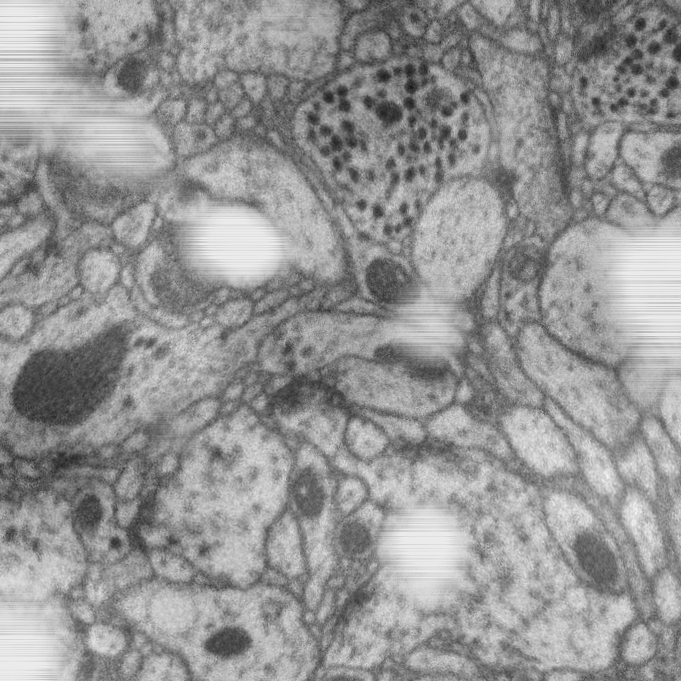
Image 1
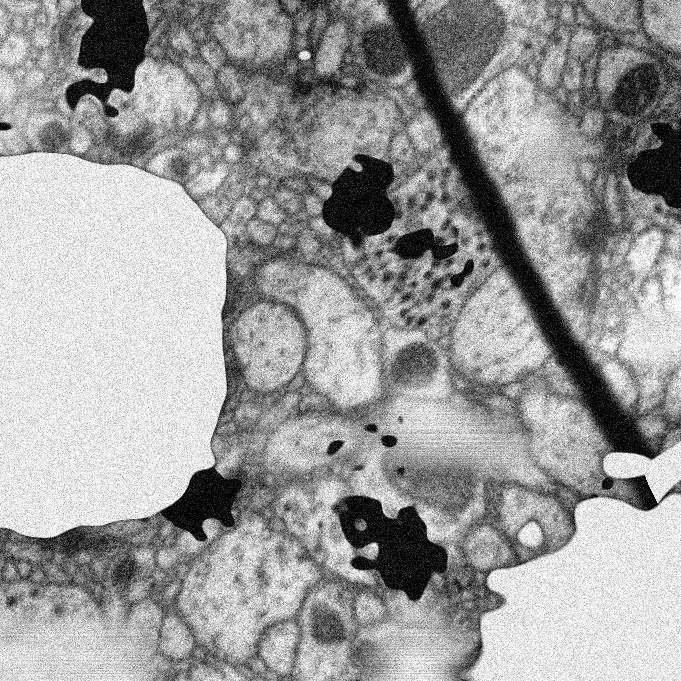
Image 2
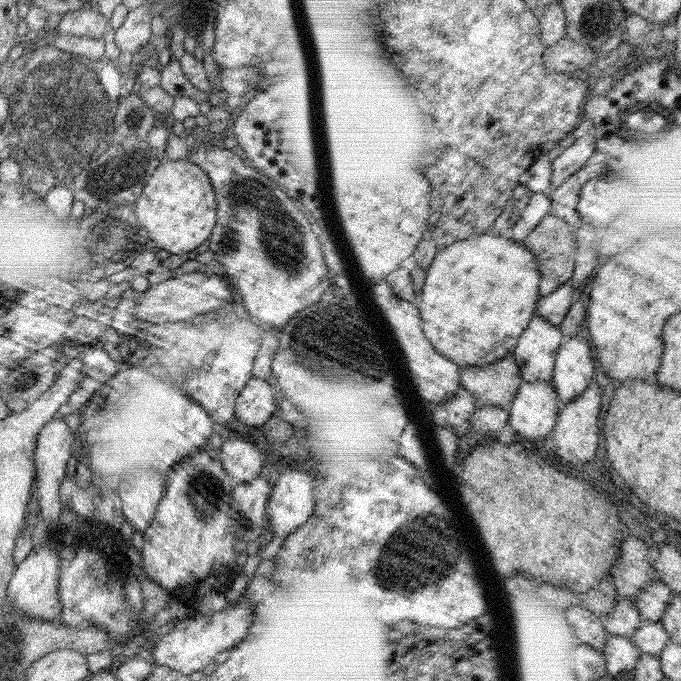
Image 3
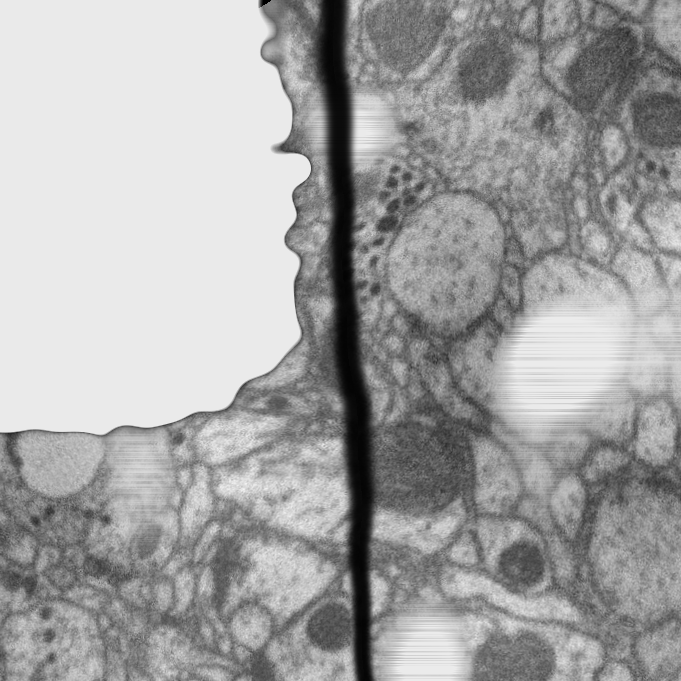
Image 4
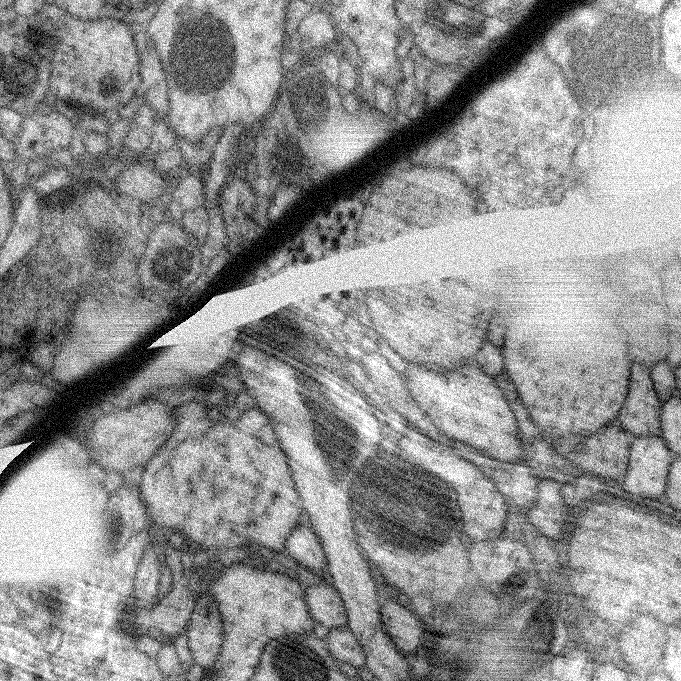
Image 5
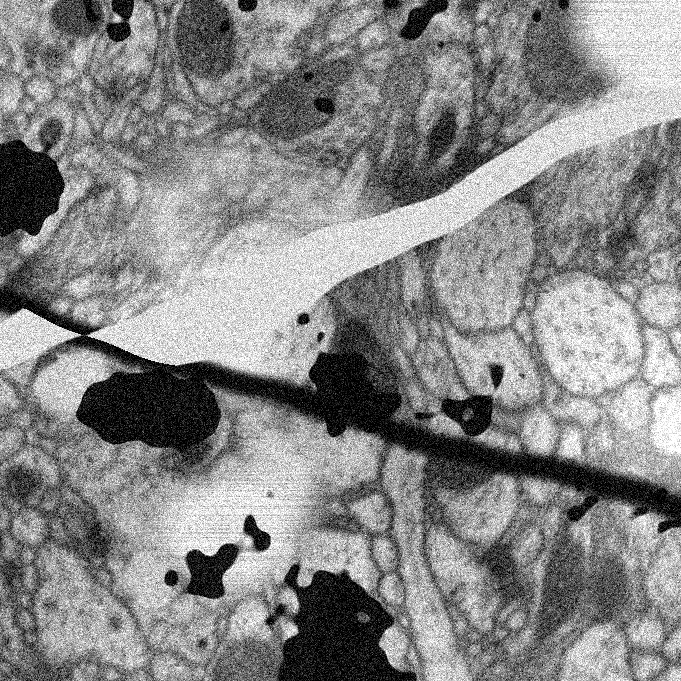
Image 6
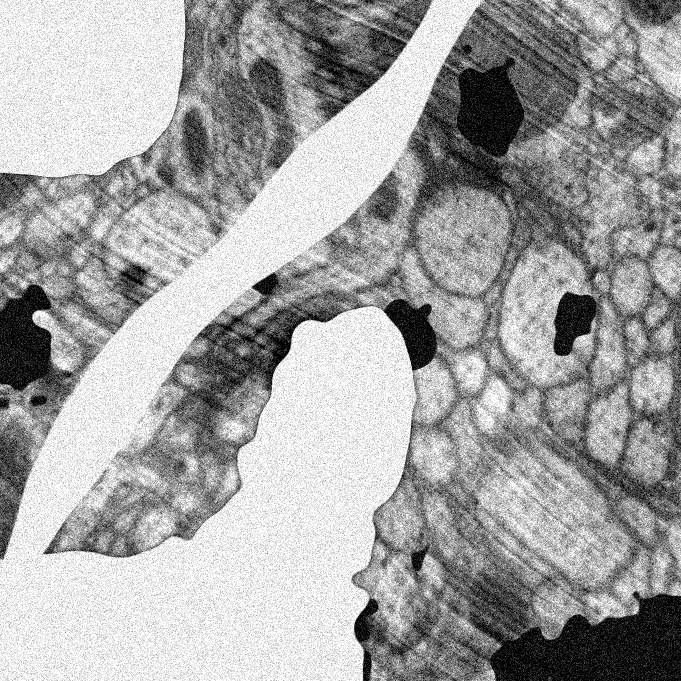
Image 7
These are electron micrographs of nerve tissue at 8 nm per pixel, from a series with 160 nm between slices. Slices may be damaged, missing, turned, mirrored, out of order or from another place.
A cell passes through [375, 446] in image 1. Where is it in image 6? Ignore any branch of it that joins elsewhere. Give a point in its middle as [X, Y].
[372, 512]

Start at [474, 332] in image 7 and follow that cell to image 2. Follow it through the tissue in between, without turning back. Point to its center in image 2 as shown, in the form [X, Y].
[569, 443]

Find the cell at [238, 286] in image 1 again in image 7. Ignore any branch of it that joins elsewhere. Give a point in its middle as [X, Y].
[160, 249]

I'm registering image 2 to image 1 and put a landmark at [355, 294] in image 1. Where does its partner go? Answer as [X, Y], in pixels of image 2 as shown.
[371, 381]

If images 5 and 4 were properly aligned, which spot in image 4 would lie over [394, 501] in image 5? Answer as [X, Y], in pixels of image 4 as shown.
[400, 470]

